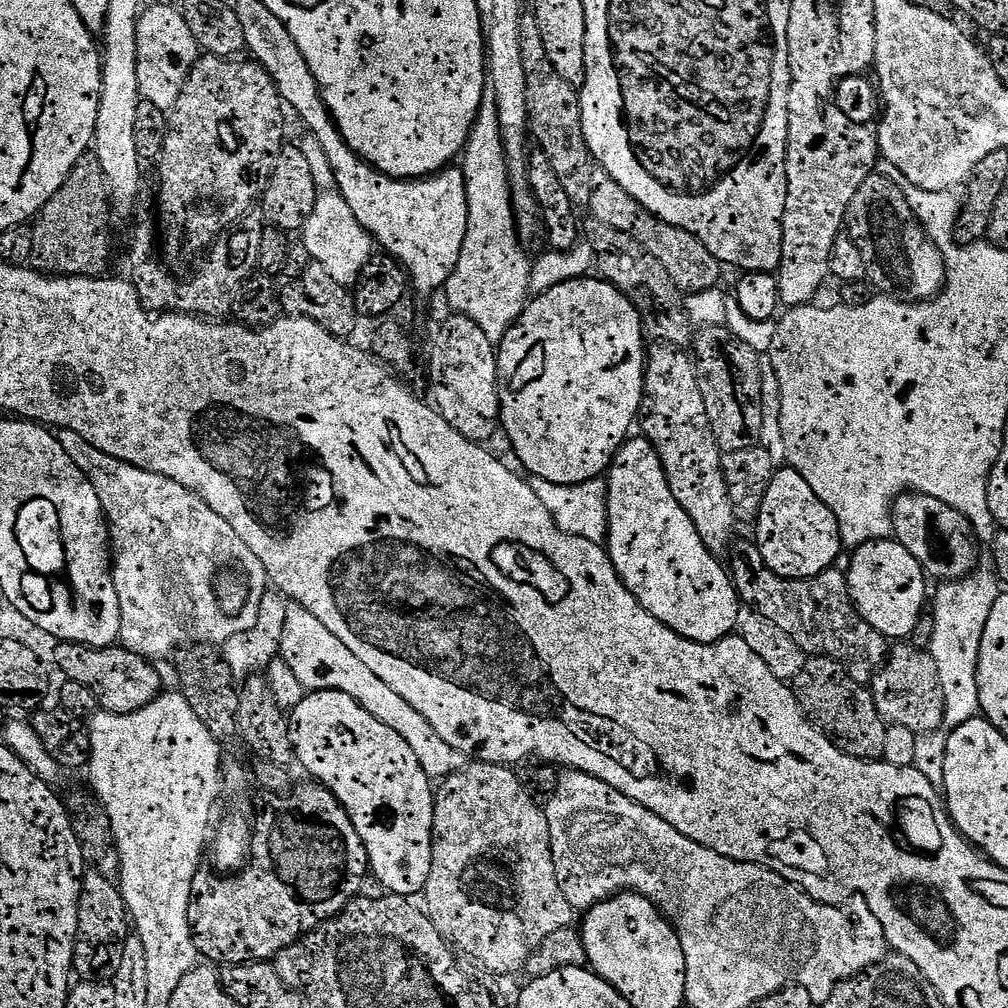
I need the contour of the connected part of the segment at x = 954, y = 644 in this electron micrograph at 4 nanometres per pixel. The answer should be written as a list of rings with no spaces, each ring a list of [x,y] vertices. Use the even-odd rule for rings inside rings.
[[[983,566],[977,567],[975,570],[968,572],[967,574],[961,575],[959,578],[952,578],[949,584],[944,584],[936,592],[936,605],[931,605],[930,616],[932,612],[932,645],[930,645],[930,651],[934,662],[938,666],[938,678],[942,682],[942,694],[944,695],[944,728],[951,730],[962,726],[966,722],[977,719],[981,715],[980,710],[980,699],[978,698],[978,654],[980,653],[980,647],[982,646],[982,634],[986,630],[986,622],[990,618],[990,610],[994,610],[994,602],[999,598],[1002,591],[1002,585],[996,578],[996,573],[991,567]]]

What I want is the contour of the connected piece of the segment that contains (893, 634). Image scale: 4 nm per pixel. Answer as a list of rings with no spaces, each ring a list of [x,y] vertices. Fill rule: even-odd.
[[[895,538],[887,540],[871,540],[868,544],[855,549],[851,553],[852,565],[846,569],[848,577],[848,589],[852,595],[854,606],[858,610],[858,614],[866,622],[870,622],[870,626],[874,626],[874,630],[878,630],[878,634],[884,636],[888,642],[904,642],[909,639],[908,636],[920,624],[920,615],[925,615],[926,604],[924,608],[924,595],[927,594],[928,588],[924,585],[926,573],[920,567],[920,563],[914,558],[914,554],[910,554],[910,550],[906,550],[906,546],[902,546]]]

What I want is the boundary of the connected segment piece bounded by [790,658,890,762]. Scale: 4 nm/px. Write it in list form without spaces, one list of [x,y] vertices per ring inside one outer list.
[[[809,659],[790,687],[805,716],[838,746],[838,750],[859,760],[880,762],[887,757],[884,755],[888,752],[889,725],[878,714],[871,691],[842,670],[841,665]]]

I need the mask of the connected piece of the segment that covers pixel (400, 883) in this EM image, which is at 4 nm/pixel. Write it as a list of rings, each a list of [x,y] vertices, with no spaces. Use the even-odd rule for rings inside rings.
[[[326,690],[325,692],[308,692],[296,704],[296,709],[290,712],[290,723],[292,726],[292,747],[294,749],[295,759],[300,759],[300,764],[309,772],[313,781],[319,782],[324,787],[331,790],[338,802],[346,810],[346,814],[354,822],[354,830],[358,830],[358,834],[362,838],[362,842],[366,846],[366,854],[370,865],[370,872],[373,877],[380,879],[380,884],[393,896],[402,896],[412,898],[423,893],[426,886],[426,878],[430,878],[430,862],[432,861],[432,823],[434,822],[434,784],[429,776],[422,770],[422,766],[418,762],[418,758],[414,755],[414,750],[410,750],[410,746],[406,746],[406,738],[402,738],[398,734],[394,734],[394,730],[390,730],[390,726],[386,726],[383,720],[374,718],[374,714],[367,712],[361,704],[354,702],[354,698],[350,698],[350,694],[342,694],[334,690]]]

